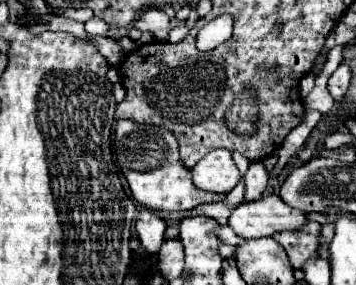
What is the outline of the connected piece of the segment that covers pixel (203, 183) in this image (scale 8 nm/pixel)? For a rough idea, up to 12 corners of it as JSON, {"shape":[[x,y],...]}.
{"shape":[[213,149],[191,169],[197,189],[229,193],[241,173]]}

